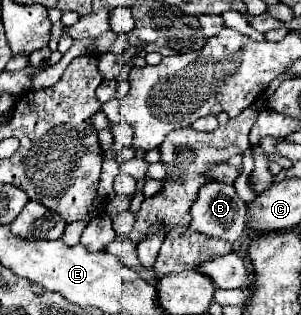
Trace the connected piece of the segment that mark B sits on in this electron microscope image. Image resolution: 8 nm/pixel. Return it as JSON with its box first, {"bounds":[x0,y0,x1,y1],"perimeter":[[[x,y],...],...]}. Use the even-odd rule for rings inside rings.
{"bounds":[190,180,247,244],"perimeter":[[[210,180],[200,188],[190,214],[192,230],[234,244],[244,234],[247,204],[236,194],[234,186]]]}

